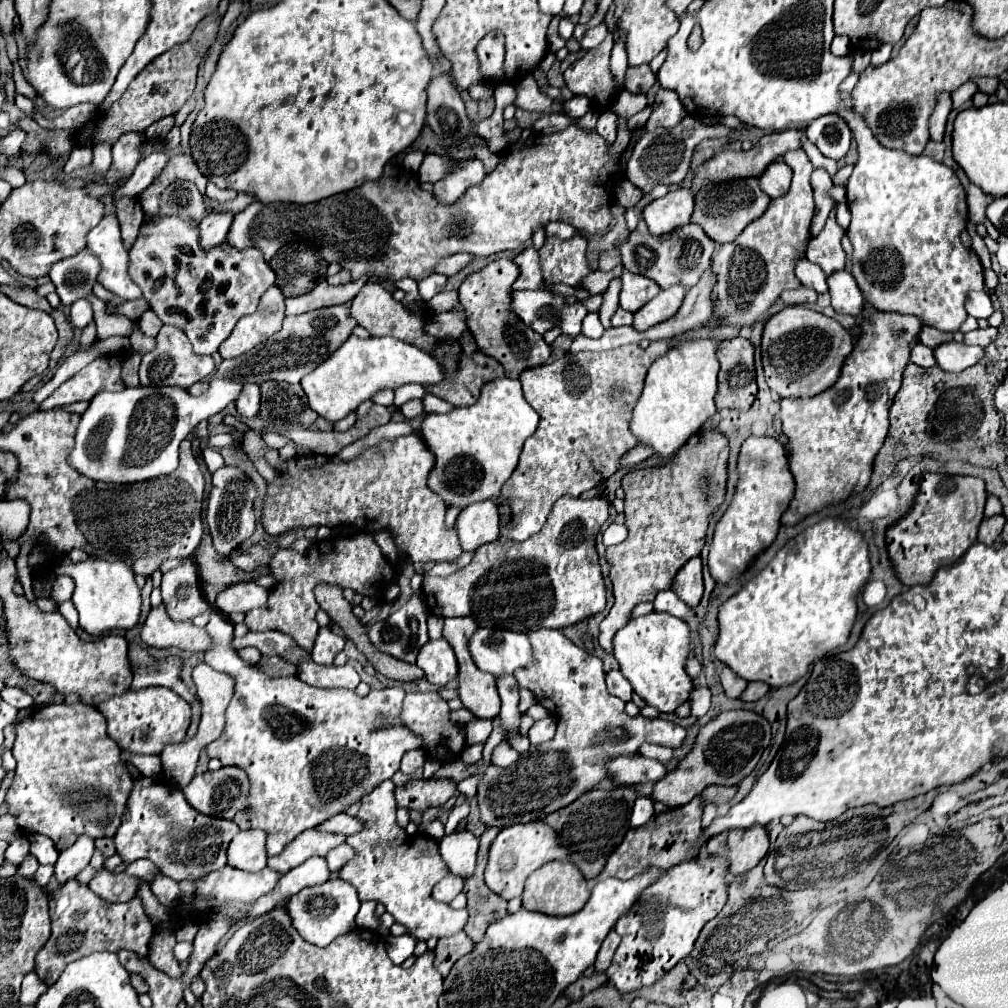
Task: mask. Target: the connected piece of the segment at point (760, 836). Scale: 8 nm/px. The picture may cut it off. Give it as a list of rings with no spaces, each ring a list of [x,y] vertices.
[[[752,827],[752,831],[724,831],[706,843],[710,855],[726,855],[732,859],[730,873],[734,875],[756,867],[768,853],[768,847],[770,841],[766,827]]]

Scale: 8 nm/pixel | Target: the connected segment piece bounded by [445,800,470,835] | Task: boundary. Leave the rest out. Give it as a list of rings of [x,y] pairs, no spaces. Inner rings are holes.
[[[466,800],[462,805],[453,808],[450,811],[447,823],[445,824],[445,835],[449,835],[456,829],[463,818],[467,817],[470,812],[470,800]]]

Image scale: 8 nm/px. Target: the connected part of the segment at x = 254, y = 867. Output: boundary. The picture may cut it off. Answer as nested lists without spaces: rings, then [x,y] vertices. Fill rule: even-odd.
[[[260,829],[240,831],[226,851],[228,865],[242,871],[262,871],[266,867],[266,833]]]

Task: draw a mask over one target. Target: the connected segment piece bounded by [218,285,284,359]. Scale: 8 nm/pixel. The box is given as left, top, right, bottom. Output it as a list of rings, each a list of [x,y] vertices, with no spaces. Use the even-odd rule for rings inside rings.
[[[274,285],[262,295],[258,309],[236,323],[232,335],[220,345],[218,353],[222,355],[222,359],[234,359],[240,357],[242,353],[248,353],[258,343],[278,333],[282,327],[282,319],[284,319],[284,295]]]

